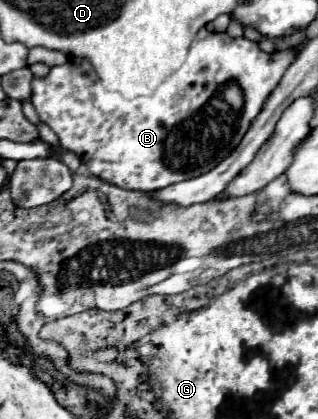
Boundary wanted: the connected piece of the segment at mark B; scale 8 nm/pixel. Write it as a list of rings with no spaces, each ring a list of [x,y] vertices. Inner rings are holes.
[[[200,28],[184,64],[174,70],[152,96],[136,96],[128,100],[120,92],[108,92],[100,84],[92,64],[86,58],[72,58],[62,66],[50,68],[44,78],[34,76],[32,104],[40,120],[56,132],[60,146],[68,152],[74,152],[94,176],[124,190],[154,192],[170,184],[196,178],[220,164],[220,160],[224,160],[224,156],[228,156],[236,144],[240,144],[248,124],[264,106],[268,92],[276,88],[280,76],[294,58],[294,52],[276,52],[270,56],[262,52],[256,42],[246,38],[230,38],[226,32],[208,32],[206,28]],[[230,84],[236,84],[242,94],[240,108],[224,102],[224,90]]]

